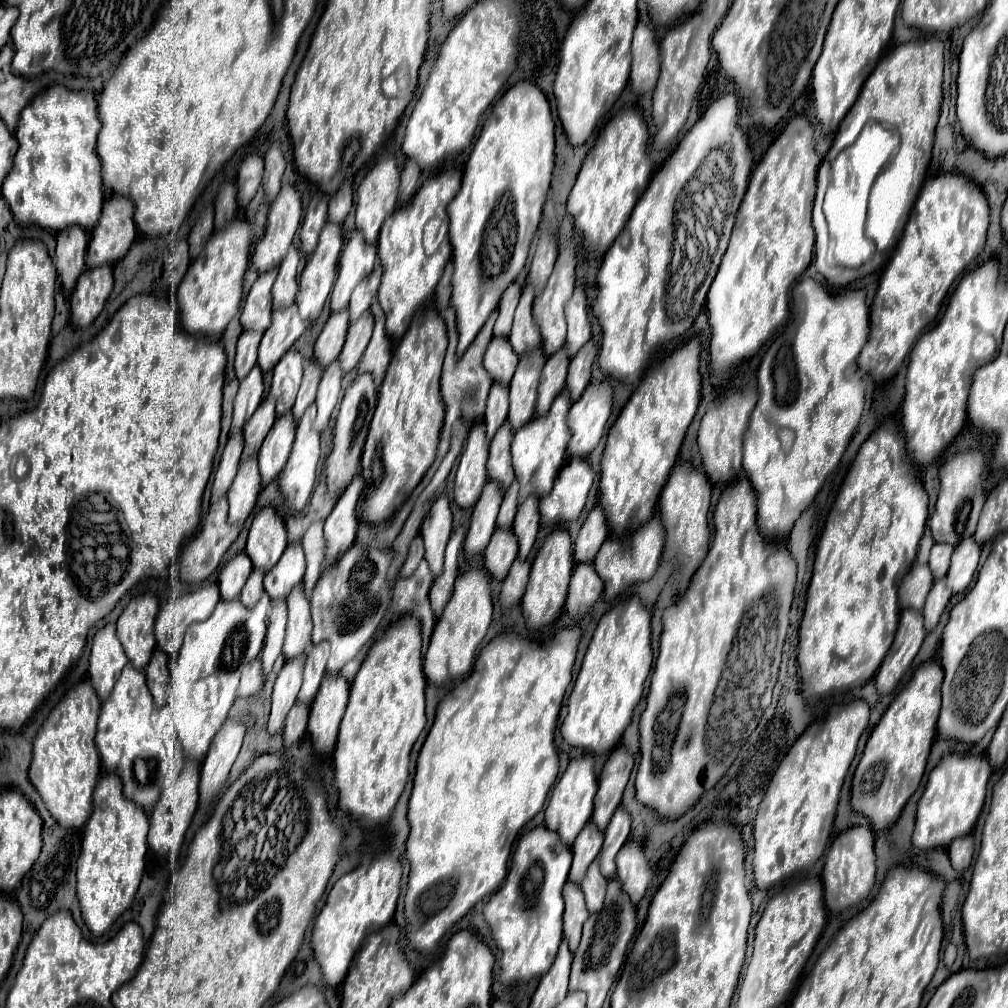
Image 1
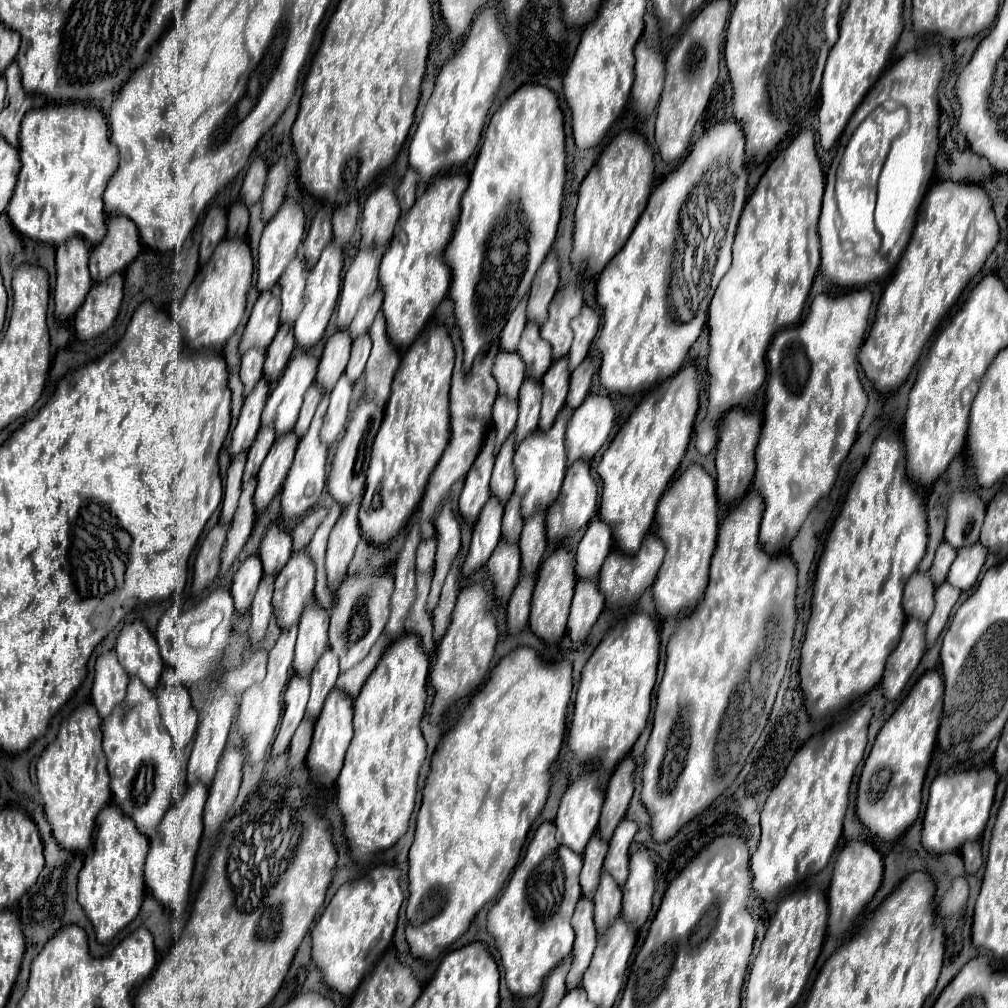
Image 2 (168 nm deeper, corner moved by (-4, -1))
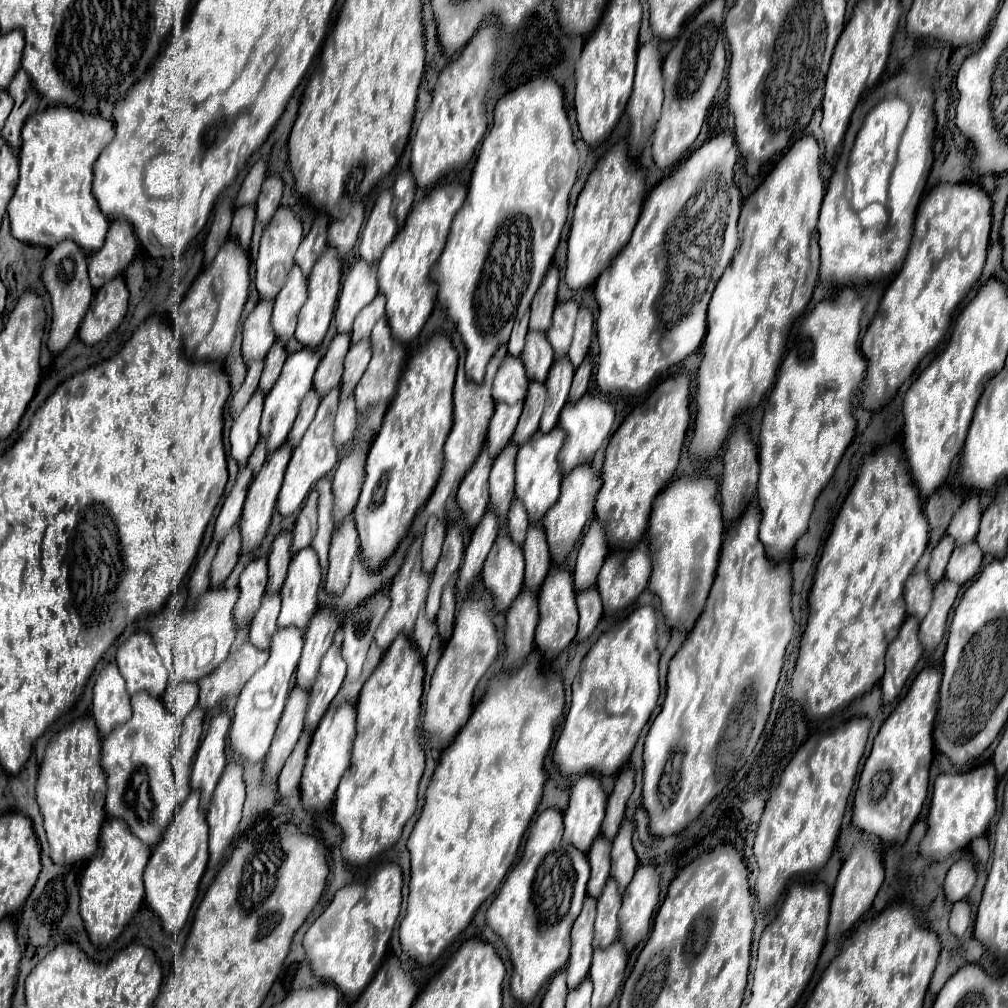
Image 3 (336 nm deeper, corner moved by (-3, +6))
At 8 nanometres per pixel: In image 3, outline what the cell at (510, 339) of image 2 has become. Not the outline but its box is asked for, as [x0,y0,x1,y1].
[509,317,527,357]

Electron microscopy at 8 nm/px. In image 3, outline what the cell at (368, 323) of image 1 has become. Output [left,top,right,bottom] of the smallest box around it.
[341,339,371,397]

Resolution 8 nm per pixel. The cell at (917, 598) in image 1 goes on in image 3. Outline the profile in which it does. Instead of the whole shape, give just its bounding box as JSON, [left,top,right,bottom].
[903,573,933,619]

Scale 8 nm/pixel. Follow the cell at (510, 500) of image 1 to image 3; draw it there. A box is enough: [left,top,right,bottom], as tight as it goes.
[509,499,529,543]

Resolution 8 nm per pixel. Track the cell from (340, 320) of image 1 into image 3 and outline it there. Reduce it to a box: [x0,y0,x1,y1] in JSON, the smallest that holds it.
[313,335,351,397]

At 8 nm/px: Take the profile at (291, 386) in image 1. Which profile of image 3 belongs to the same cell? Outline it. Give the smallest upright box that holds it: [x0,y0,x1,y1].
[261,349,321,453]

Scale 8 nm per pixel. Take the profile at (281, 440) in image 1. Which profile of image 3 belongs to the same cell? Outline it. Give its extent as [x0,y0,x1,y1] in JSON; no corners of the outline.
[239,445,291,553]

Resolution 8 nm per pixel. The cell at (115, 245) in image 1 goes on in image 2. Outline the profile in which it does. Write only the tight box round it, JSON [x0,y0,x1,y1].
[90,214,140,282]

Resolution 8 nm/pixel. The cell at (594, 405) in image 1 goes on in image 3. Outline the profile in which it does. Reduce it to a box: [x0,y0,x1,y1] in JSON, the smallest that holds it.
[559,395,615,473]

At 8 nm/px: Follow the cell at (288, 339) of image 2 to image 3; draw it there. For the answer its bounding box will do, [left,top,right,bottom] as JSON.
[259,341,287,395]

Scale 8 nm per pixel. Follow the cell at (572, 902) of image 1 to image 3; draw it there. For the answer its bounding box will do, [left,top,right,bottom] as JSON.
[567,899,595,987]

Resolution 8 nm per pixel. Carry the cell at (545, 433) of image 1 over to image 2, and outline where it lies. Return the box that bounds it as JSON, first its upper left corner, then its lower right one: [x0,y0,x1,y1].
[514,406,572,518]

